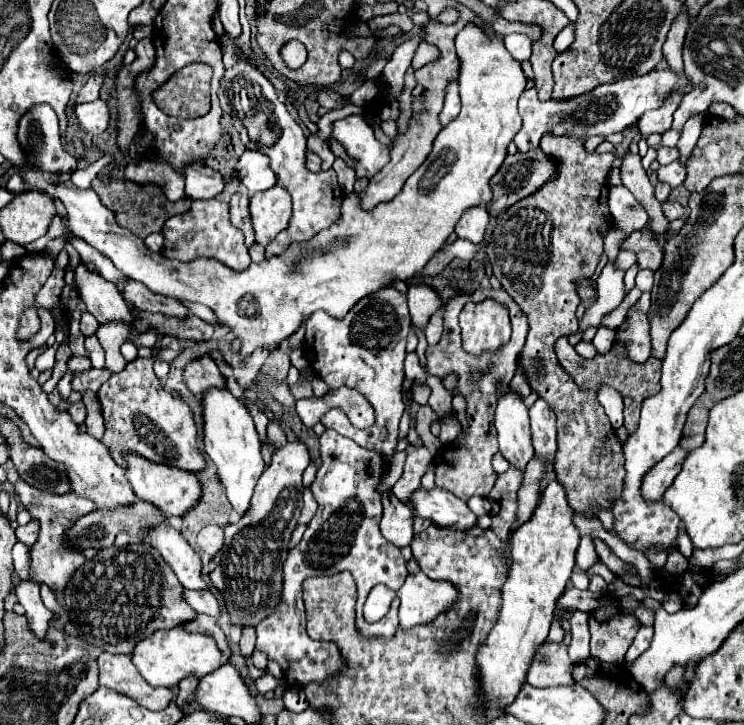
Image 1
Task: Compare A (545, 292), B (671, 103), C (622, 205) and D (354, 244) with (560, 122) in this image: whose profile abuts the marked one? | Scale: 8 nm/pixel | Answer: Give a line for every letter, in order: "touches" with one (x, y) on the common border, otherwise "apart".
A: touches (559, 136)
B: touches (664, 101)
C: apart
D: touches (519, 115)

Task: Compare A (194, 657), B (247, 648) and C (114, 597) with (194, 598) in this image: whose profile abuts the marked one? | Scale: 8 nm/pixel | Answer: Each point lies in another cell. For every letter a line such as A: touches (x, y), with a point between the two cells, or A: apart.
A: apart
B: apart
C: touches (187, 602)

